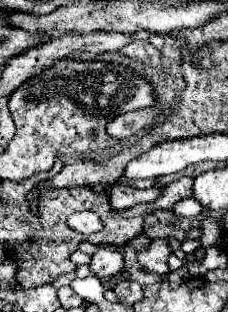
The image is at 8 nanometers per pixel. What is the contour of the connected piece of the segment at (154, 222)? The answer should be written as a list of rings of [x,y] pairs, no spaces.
[[[153,214],[145,216],[144,232],[152,240],[165,237],[174,237],[178,241],[186,240],[186,232],[182,229],[174,229],[173,226],[166,226],[156,219]]]

